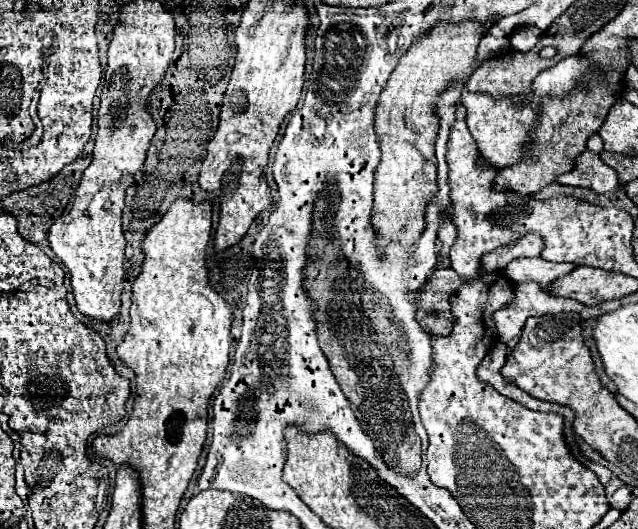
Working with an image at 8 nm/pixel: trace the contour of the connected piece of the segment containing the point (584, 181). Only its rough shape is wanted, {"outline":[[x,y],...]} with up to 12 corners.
{"outline":[[588,150],[556,182],[608,192],[616,172]]}

